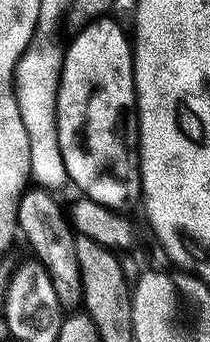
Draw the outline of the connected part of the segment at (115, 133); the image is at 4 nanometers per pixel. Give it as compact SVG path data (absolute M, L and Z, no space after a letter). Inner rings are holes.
M97 20L89 22L79 31L80 34L72 43L67 43L64 52L64 67L60 73L60 87L56 97L56 123L58 124L58 148L62 148L62 160L66 164L69 183L81 190L83 197L90 201L96 201L108 210L124 212L127 206L132 206L141 201L140 192L140 152L138 149L138 131L136 128L136 81L134 80L134 68L132 67L133 43L124 35L124 30L116 22L109 20Z

